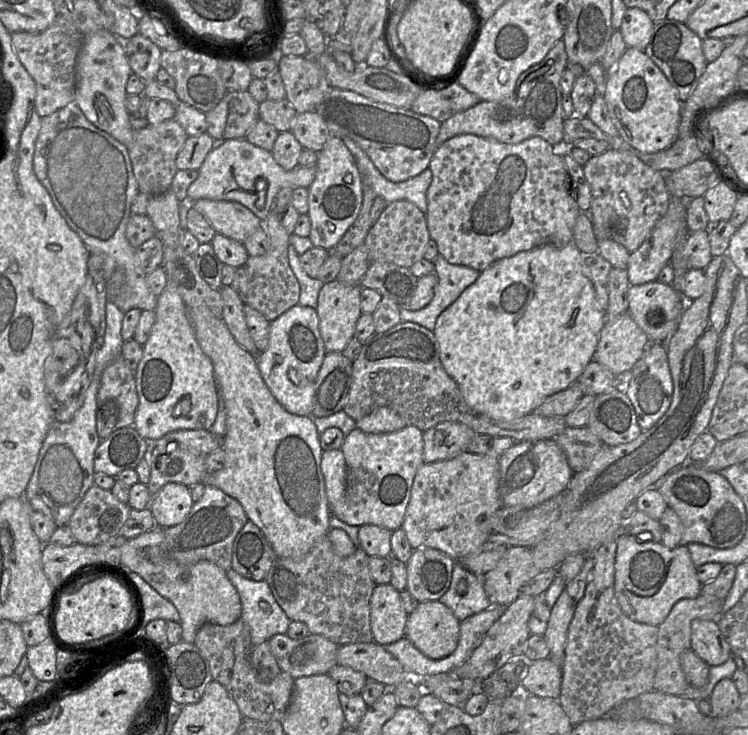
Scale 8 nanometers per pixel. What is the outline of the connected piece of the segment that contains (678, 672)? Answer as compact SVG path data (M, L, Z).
M700 594L696 598L679 600L667 618L658 626L657 669L653 690L672 695L687 695L689 682L681 664L681 654L691 648L691 623L694 619L717 620L721 614L724 600L715 596Z

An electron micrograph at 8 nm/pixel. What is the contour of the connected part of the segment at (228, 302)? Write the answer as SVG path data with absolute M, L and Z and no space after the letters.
M222 286L220 293L223 301L223 320L229 331L247 352L258 354L259 351L250 336L243 312L244 303L237 292L229 286Z

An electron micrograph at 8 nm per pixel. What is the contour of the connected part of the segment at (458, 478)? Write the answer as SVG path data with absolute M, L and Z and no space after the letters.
M467 452L451 459L423 463L419 466L401 526L411 548L413 550L421 547L434 548L455 561L476 553L488 541L490 523L486 517L490 517L503 506L499 494L499 472L499 457Z

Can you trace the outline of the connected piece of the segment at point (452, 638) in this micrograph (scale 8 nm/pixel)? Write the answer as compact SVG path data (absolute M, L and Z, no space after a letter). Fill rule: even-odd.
M439 600L419 602L407 617L404 637L425 656L442 659L458 645L460 622Z

